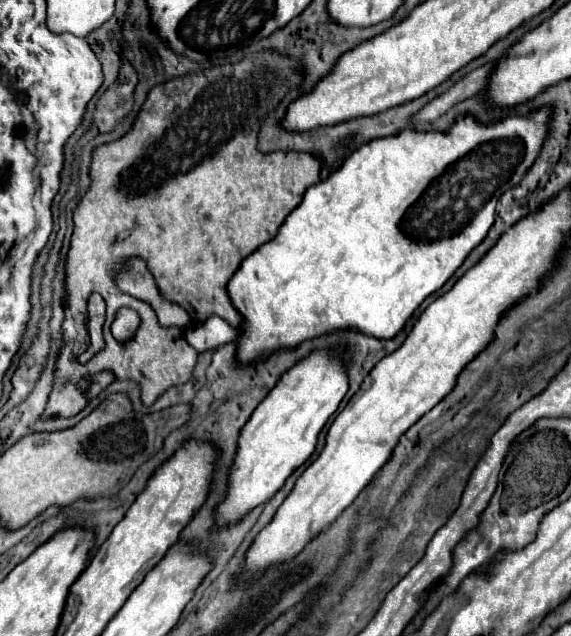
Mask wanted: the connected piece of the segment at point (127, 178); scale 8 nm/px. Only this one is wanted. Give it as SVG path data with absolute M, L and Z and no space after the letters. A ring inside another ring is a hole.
M276 51L252 53L238 63L216 65L200 73L188 73L170 79L158 85L156 89L152 89L130 133L94 151L94 161L90 169L92 185L90 191L82 197L78 209L74 211L74 235L66 259L66 289L68 289L66 319L62 323L64 325L62 333L66 343L58 357L56 383L48 399L44 417L52 417L52 415L74 417L78 411L82 411L88 405L86 391L94 371L112 369L118 379L138 381L142 387L144 405L152 405L166 389L174 385L182 385L192 377L198 351L184 341L184 331L178 327L162 329L158 325L154 309L148 303L124 295L116 287L114 275L132 257L140 257L146 261L160 289L160 295L184 307L192 317L192 321L204 323L208 317L218 315L232 327L242 325L242 315L234 309L228 297L226 285L230 277L236 273L240 263L250 253L254 253L260 245L276 237L278 227L284 223L284 217L302 203L304 191L320 181L320 169L322 169L320 159L296 151L276 151L264 155L256 149L256 145L250 145L250 141L254 141L254 137L258 135L264 115L270 113L272 105L276 107L284 99L290 87L298 87L302 79L304 73L300 69L300 61L280 55ZM120 307L132 307L142 317L140 329L124 345L120 345L110 333L110 325Z

